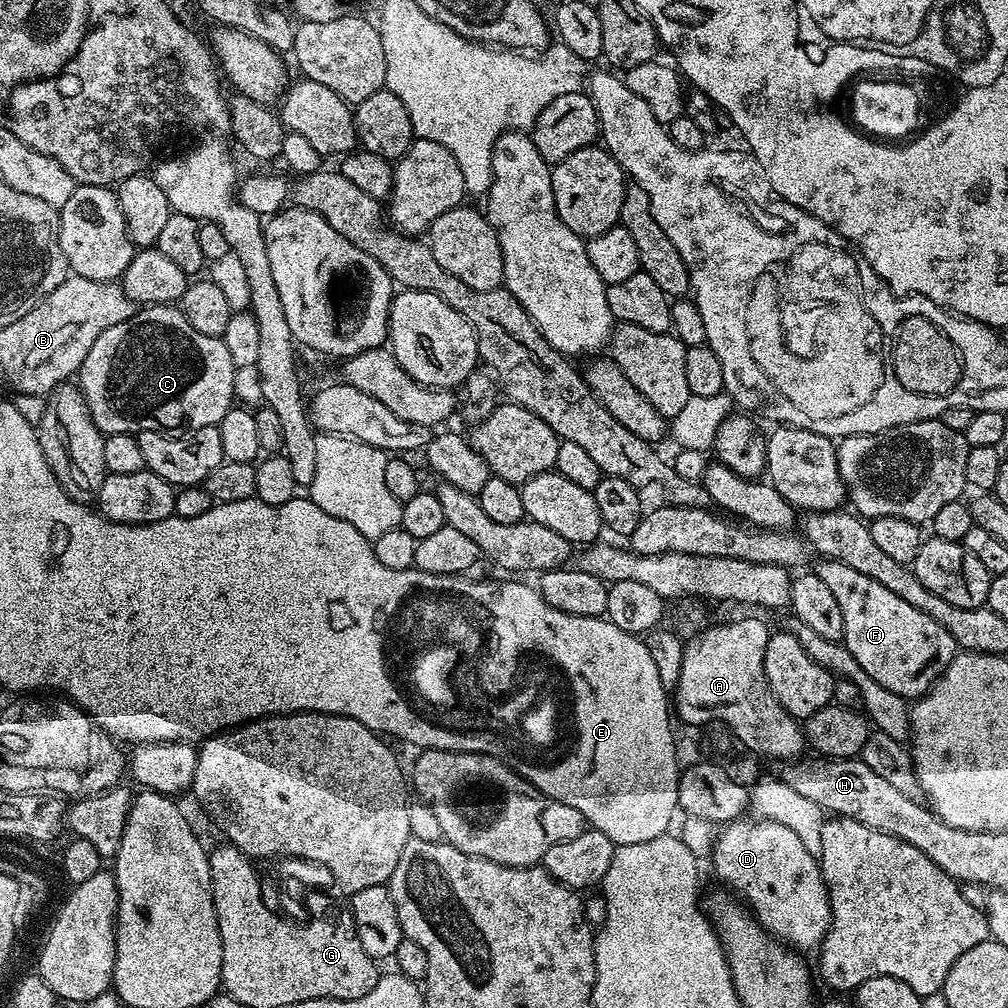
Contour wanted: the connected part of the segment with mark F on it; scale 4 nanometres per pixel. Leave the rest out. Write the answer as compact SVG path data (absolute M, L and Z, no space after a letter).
M827 558L815 562L816 576L830 586L830 594L834 594L838 607L842 609L842 642L850 654L858 658L858 666L862 666L878 686L894 690L894 694L909 702L925 696L958 654L956 640L950 630L934 622L930 614L922 614L922 610L898 598L898 594L886 590L886 586L874 582L874 578L866 578L866 574L854 570L854 566Z

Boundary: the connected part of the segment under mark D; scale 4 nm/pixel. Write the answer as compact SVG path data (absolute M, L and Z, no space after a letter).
M748 819L731 821L719 829L710 857L717 878L737 892L735 895L743 901L756 923L769 936L804 954L808 954L811 948L812 951L819 949L832 921L828 887L824 885L824 875L820 873L819 859L812 856L806 846L802 846L798 834L794 834L790 826L782 826L773 820Z

